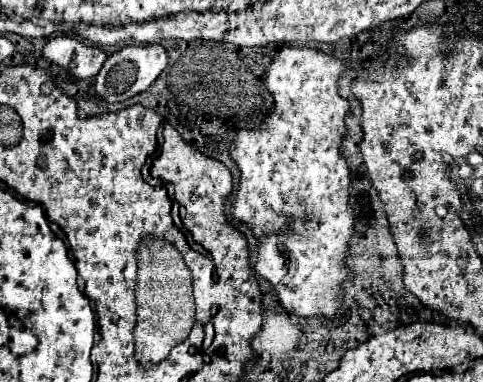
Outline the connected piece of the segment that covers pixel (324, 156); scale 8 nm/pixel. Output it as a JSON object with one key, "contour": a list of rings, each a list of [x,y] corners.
{"contour":[[[283,46],[265,72],[265,84],[275,96],[273,114],[257,130],[237,130],[235,146],[231,148],[231,158],[241,170],[233,218],[255,230],[261,242],[255,272],[271,282],[279,302],[297,316],[335,318],[341,306],[341,282],[353,276],[343,268],[349,238],[355,234],[355,216],[347,204],[349,166],[339,152],[345,136],[345,114],[349,110],[349,102],[337,94],[339,78],[345,70],[347,64],[335,56],[311,48]]]}

